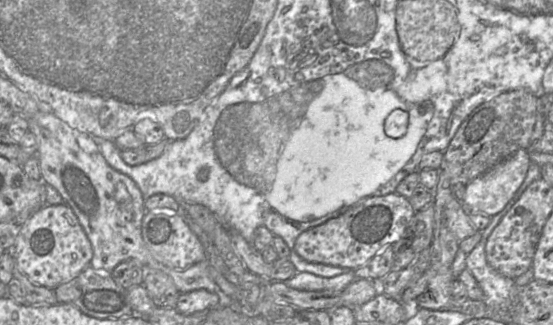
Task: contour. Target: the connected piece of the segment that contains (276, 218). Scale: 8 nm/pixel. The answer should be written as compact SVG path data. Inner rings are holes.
M215 164L214 167L215 170L212 170L212 174L210 174L210 177L208 177L206 181L199 180L199 184L196 184L194 190L198 191L201 195L201 203L196 202L194 204L202 205L214 213L221 223L224 224L229 230L239 233L249 244L252 245L255 229L259 226L267 227L273 235L280 236L284 239L290 249L289 260L294 264L298 272L308 272L321 277L334 277L356 270L330 266L327 264L311 263L304 260L295 251L295 242L302 232L319 226L332 218L338 217L351 209L352 205L344 206L339 210L312 221L297 222L286 218L273 209L267 202L264 193L234 180L228 171L225 171L225 169L219 164Z

